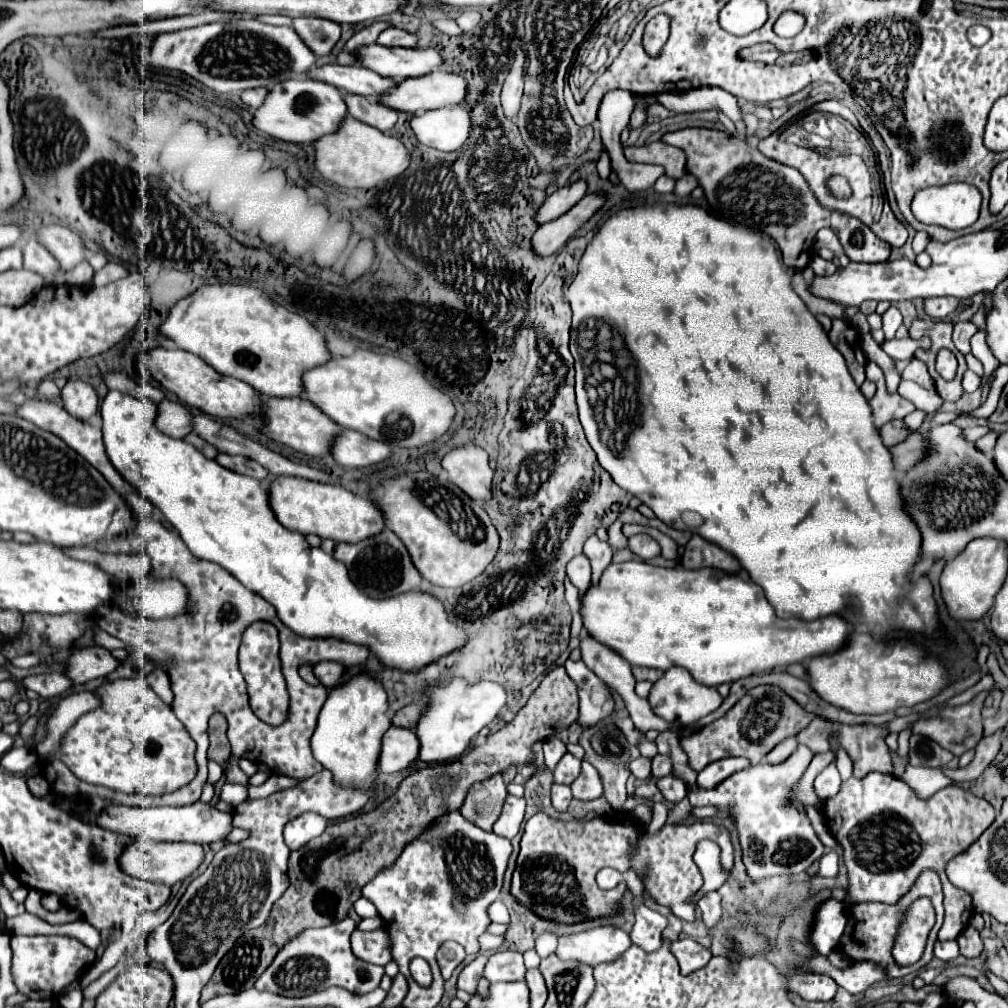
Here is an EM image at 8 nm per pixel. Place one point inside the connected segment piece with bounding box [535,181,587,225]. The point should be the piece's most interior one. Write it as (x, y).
(563, 199)

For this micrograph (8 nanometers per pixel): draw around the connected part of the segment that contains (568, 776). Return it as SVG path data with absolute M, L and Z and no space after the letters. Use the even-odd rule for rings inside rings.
M565 753L559 759L559 763L557 763L555 771L553 771L555 783L567 783L567 785L571 785L575 781L575 777L579 775L579 771L581 771L581 761L575 759L571 753Z

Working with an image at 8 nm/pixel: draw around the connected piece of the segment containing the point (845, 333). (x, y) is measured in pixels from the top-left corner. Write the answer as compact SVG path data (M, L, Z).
M833 319L833 329L829 331L829 339L831 343L841 351L841 355L847 361L849 373L853 375L855 383L861 385L865 381L865 365L867 365L867 357L861 349L861 337L855 331L855 327L849 321L843 319Z

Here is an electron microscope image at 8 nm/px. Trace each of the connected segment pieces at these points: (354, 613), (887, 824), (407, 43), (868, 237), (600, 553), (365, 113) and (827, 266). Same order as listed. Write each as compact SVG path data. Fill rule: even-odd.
M109 391L101 403L101 417L107 457L113 467L123 475L123 479L127 479L145 499L149 499L161 509L165 519L179 531L179 535L195 557L219 563L247 589L259 593L277 609L279 619L297 635L335 637L349 643L367 645L379 659L383 659L383 663L391 663L391 667L399 667L405 671L425 667L427 663L463 645L465 631L461 627L455 627L455 623L447 621L447 611L443 611L443 603L431 599L431 595L427 593L411 591L407 595L397 595L395 599L367 599L367 595L363 595L355 587L355 583L351 583L347 567L343 567L343 563L335 563L335 559L331 559L331 555L323 553L319 547L307 545L303 535L287 531L275 519L267 503L267 487L263 483L221 467L183 439L173 439L161 433L155 427L155 403L135 399L119 391Z
M867 773L863 779L851 777L841 783L839 793L821 805L821 813L835 841L847 849L843 851L849 877L845 905L861 901L895 903L909 891L923 869L935 869L941 877L945 895L945 921L939 929L939 941L957 939L969 925L973 915L971 895L951 885L945 875L945 865L951 857L963 853L977 841L995 821L995 811L985 799L975 797L963 785L949 785L923 801L895 775Z
M397 27L383 31L377 41L387 47L417 47L417 35L405 29L397 29Z
M847 215L847 223L843 223L843 225L845 225L845 229L841 229L837 233L841 235L845 255L851 261L883 263L889 259L891 245L883 243L867 225L859 223L859 219L851 219Z
M591 535L585 545L583 545L583 553L589 557L591 561L591 567L593 567L593 579L591 583L597 583L599 581L599 575L605 571L605 567L611 563L611 557L613 557L613 551L609 547L609 543L605 541L599 541L597 535Z
M347 95L345 105L355 119L379 129L381 133L389 133L393 129L393 125L397 123L397 113L391 111L389 107L383 107L373 97Z
M815 255L811 259L811 269L815 271L815 275L833 275L837 271L837 267L833 265L833 261L825 261L819 255Z

